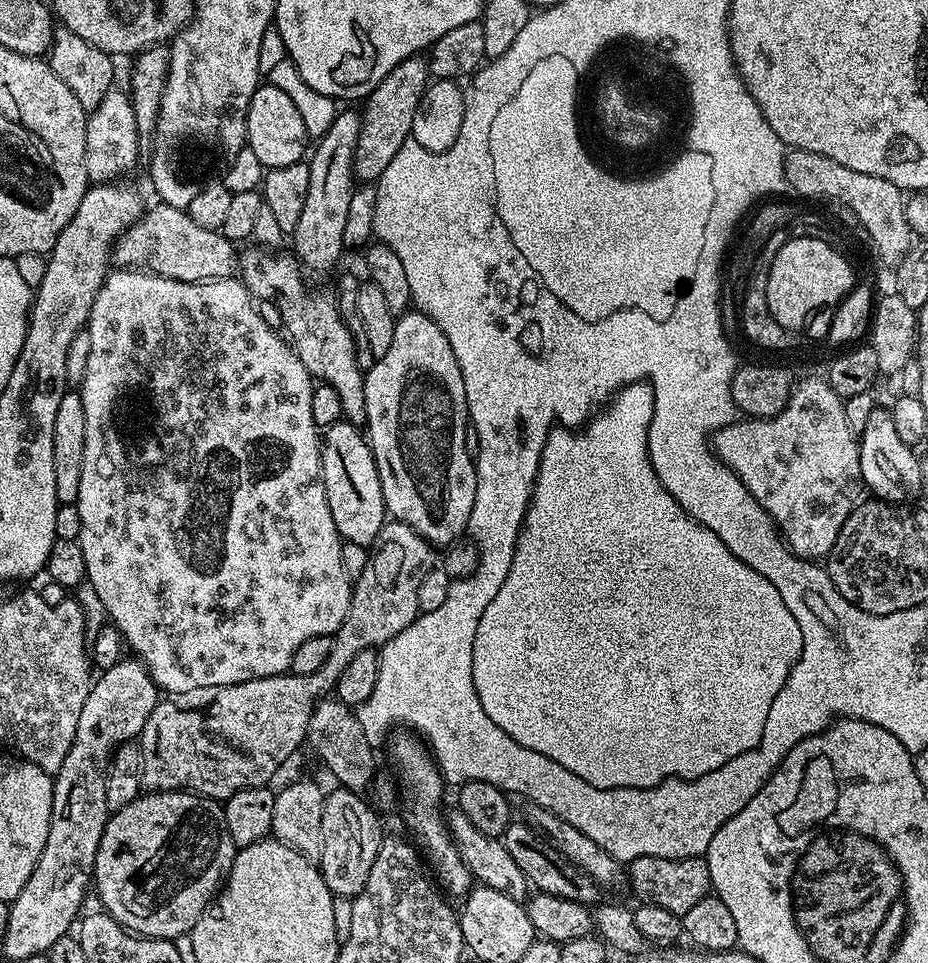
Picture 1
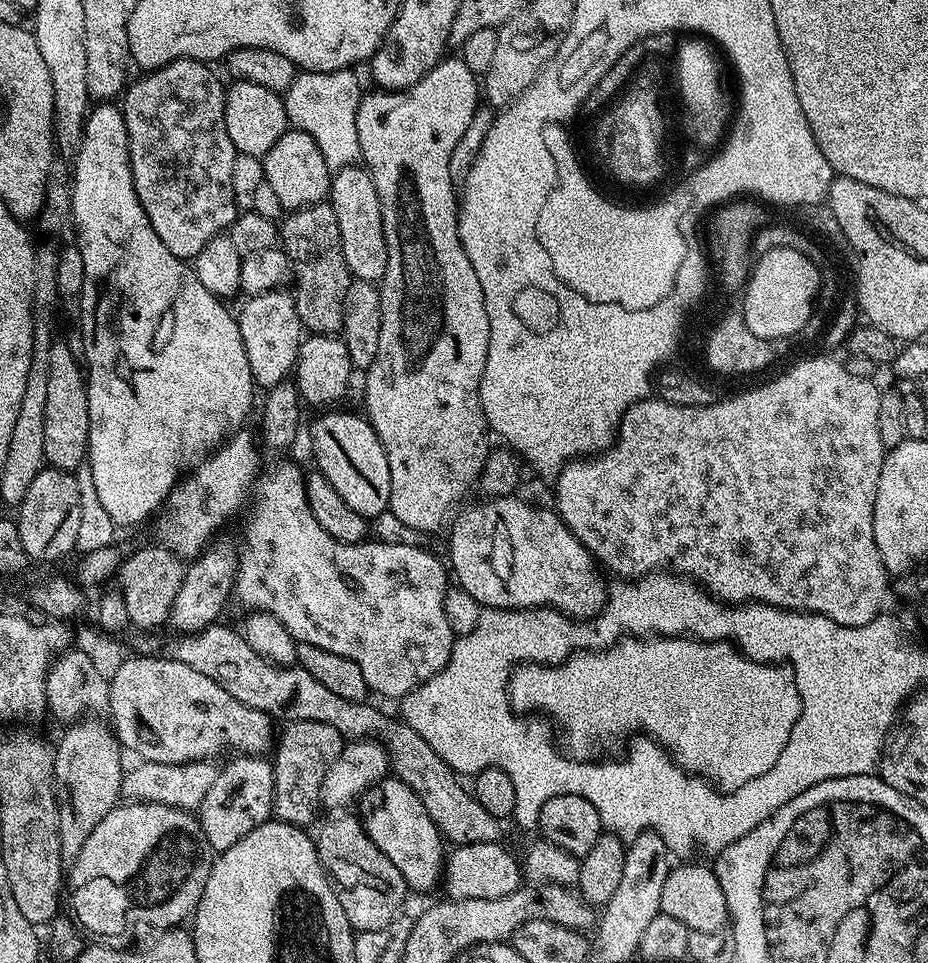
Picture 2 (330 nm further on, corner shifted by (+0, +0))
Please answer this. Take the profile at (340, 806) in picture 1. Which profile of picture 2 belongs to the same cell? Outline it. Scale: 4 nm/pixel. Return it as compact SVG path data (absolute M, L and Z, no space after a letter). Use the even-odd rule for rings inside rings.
M348 814L337 815L340 816L337 820L330 821L320 833L315 833L316 853L353 930L357 933L382 930L401 915L404 895L409 895L410 889L402 874L398 874L398 866L394 866L378 846L374 846L364 823L355 815L344 815Z

